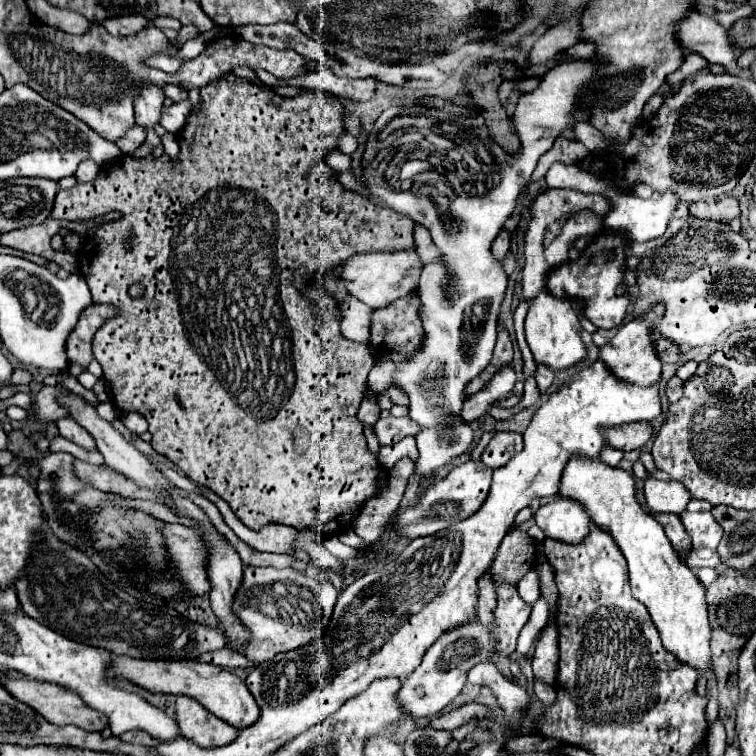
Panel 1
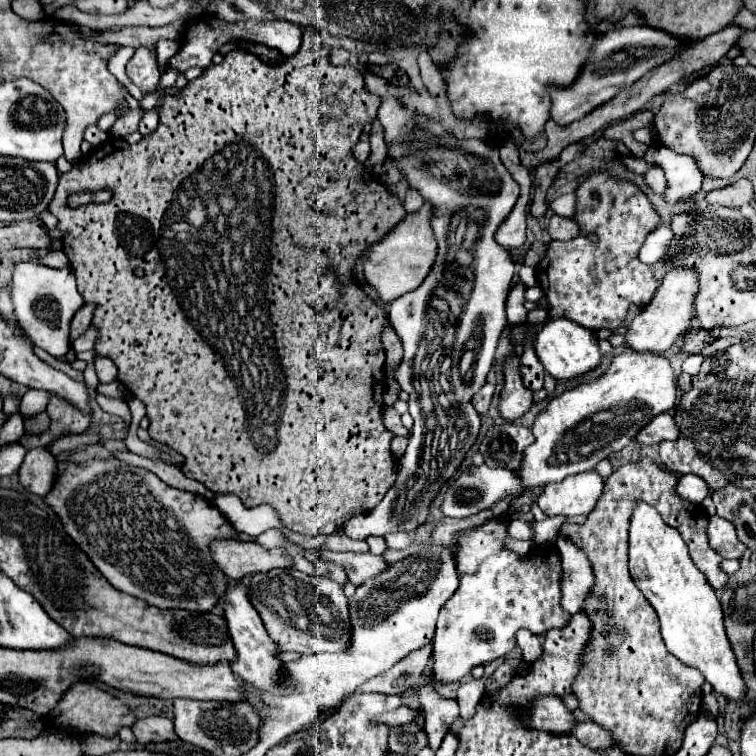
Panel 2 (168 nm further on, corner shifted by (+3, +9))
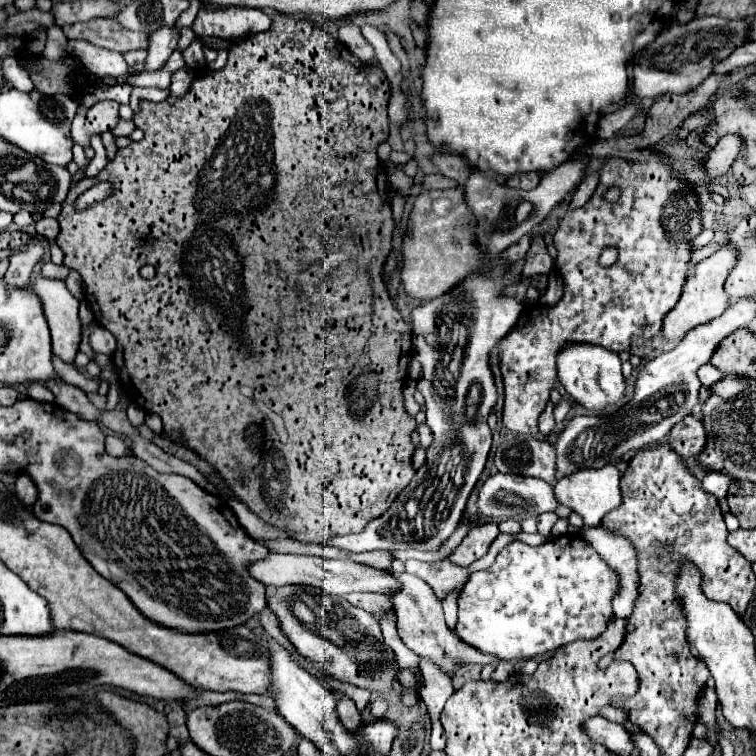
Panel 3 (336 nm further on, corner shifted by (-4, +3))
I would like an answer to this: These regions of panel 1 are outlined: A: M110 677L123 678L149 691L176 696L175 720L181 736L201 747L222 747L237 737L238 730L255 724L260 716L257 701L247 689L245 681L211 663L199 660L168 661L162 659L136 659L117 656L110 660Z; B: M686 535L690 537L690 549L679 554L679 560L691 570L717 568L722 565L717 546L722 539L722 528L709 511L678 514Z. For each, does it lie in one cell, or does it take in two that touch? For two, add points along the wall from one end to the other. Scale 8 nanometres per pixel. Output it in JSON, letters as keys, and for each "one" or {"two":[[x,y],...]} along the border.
{"A":{"two":[[176,696],[182,693],[195,698],[212,714],[238,729]]},"B":"one"}

